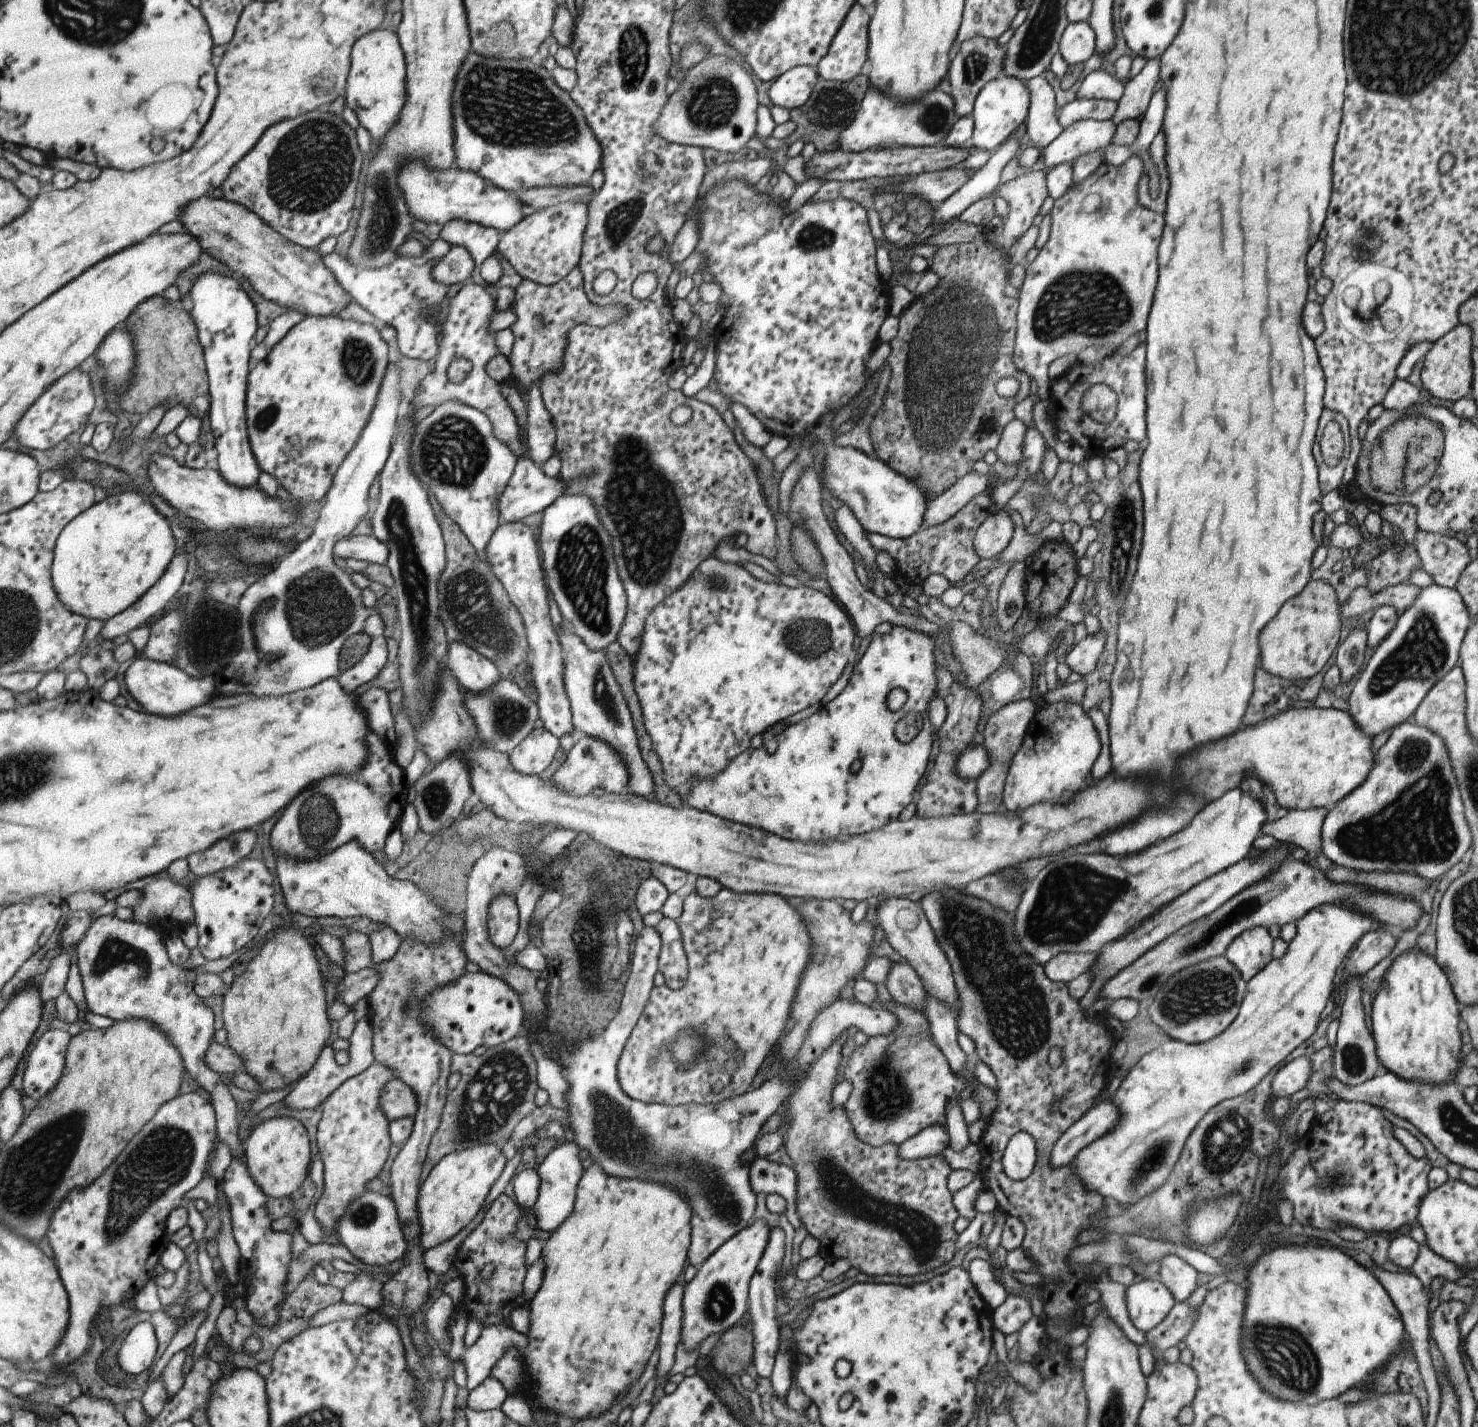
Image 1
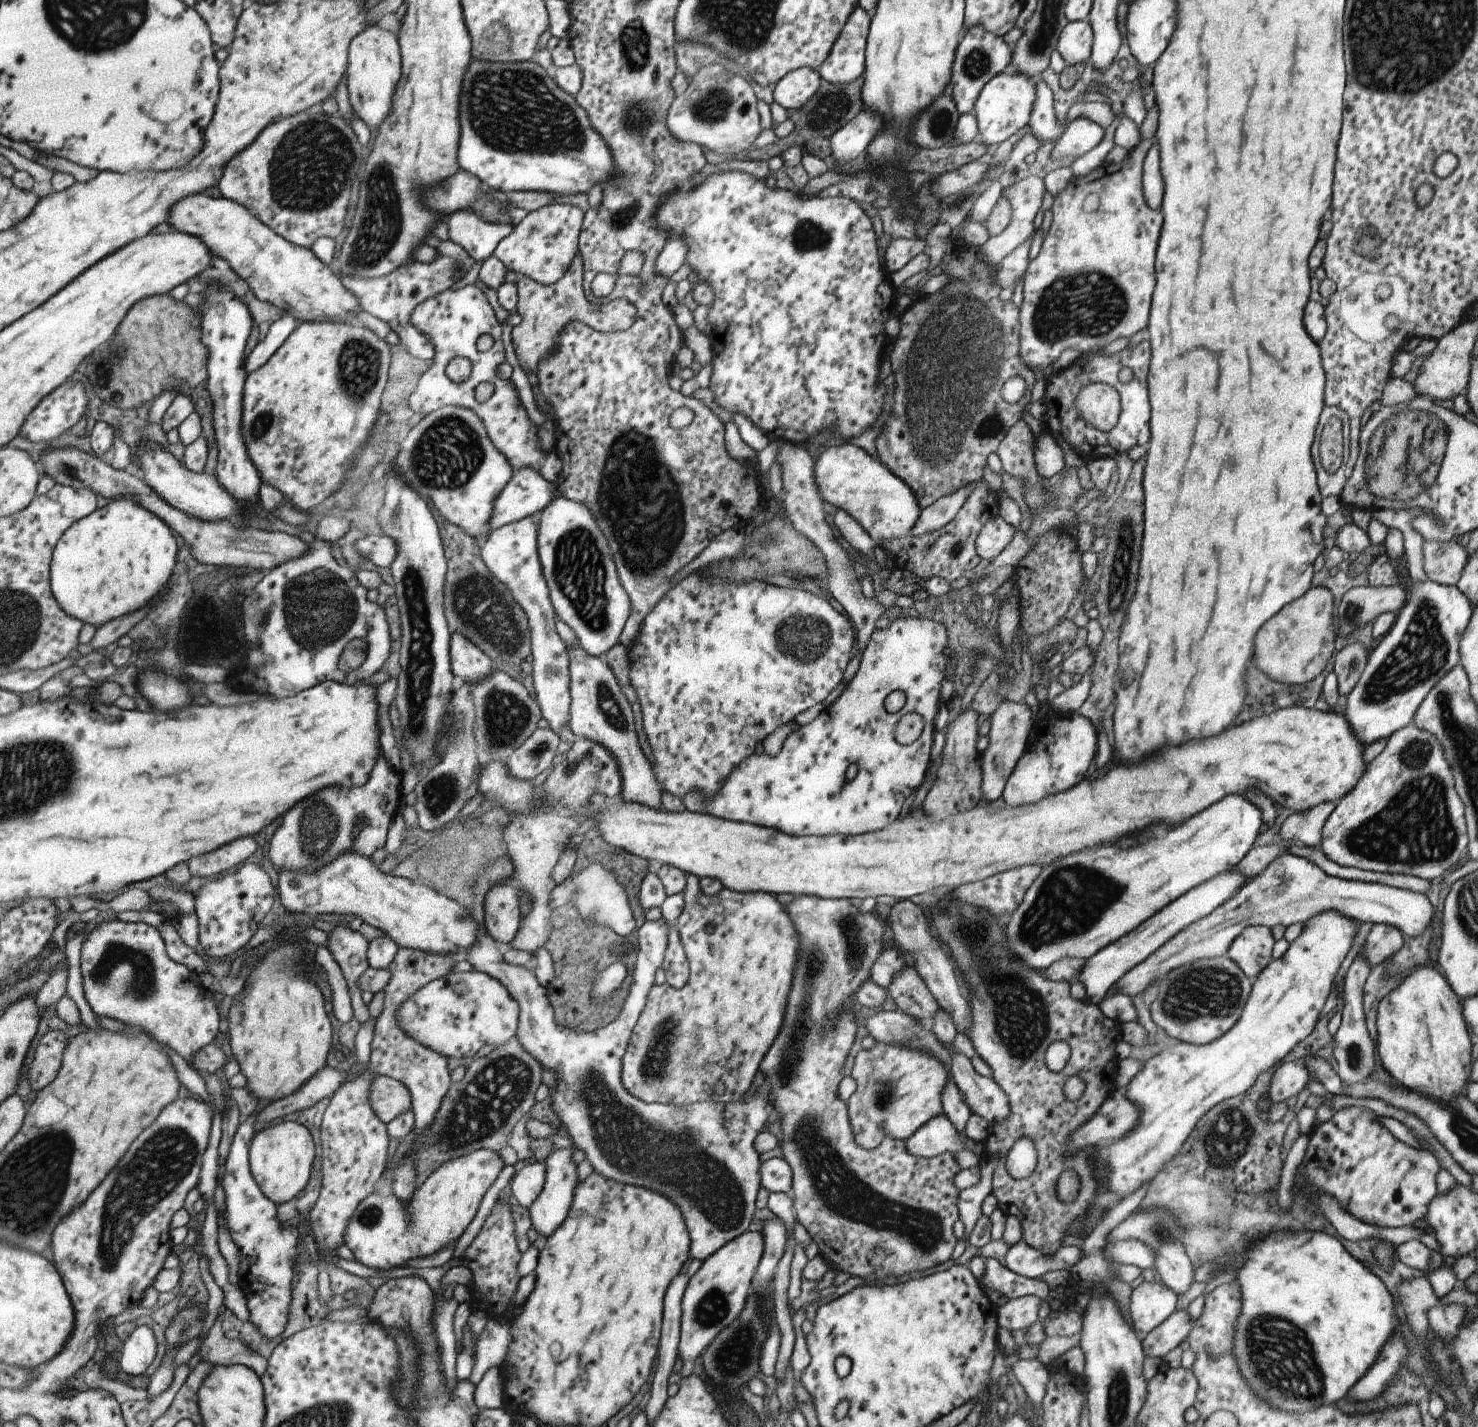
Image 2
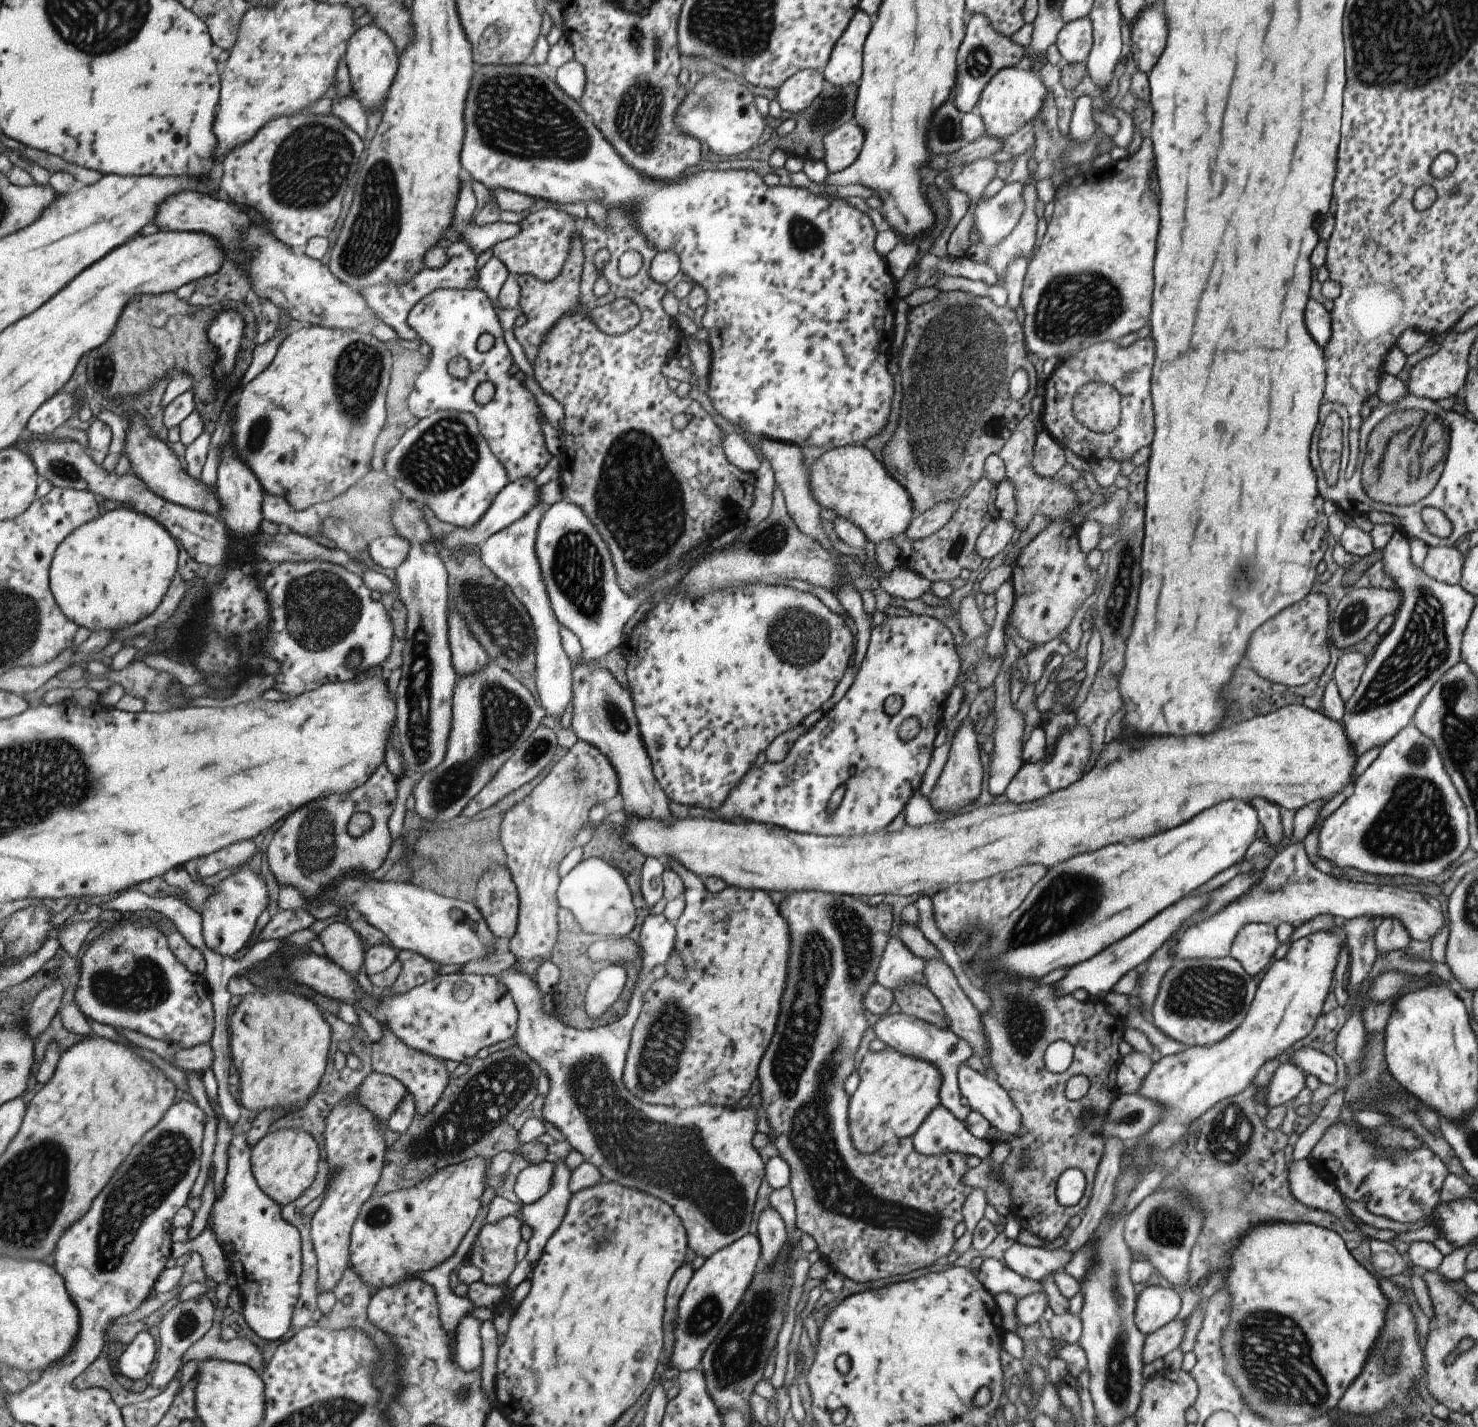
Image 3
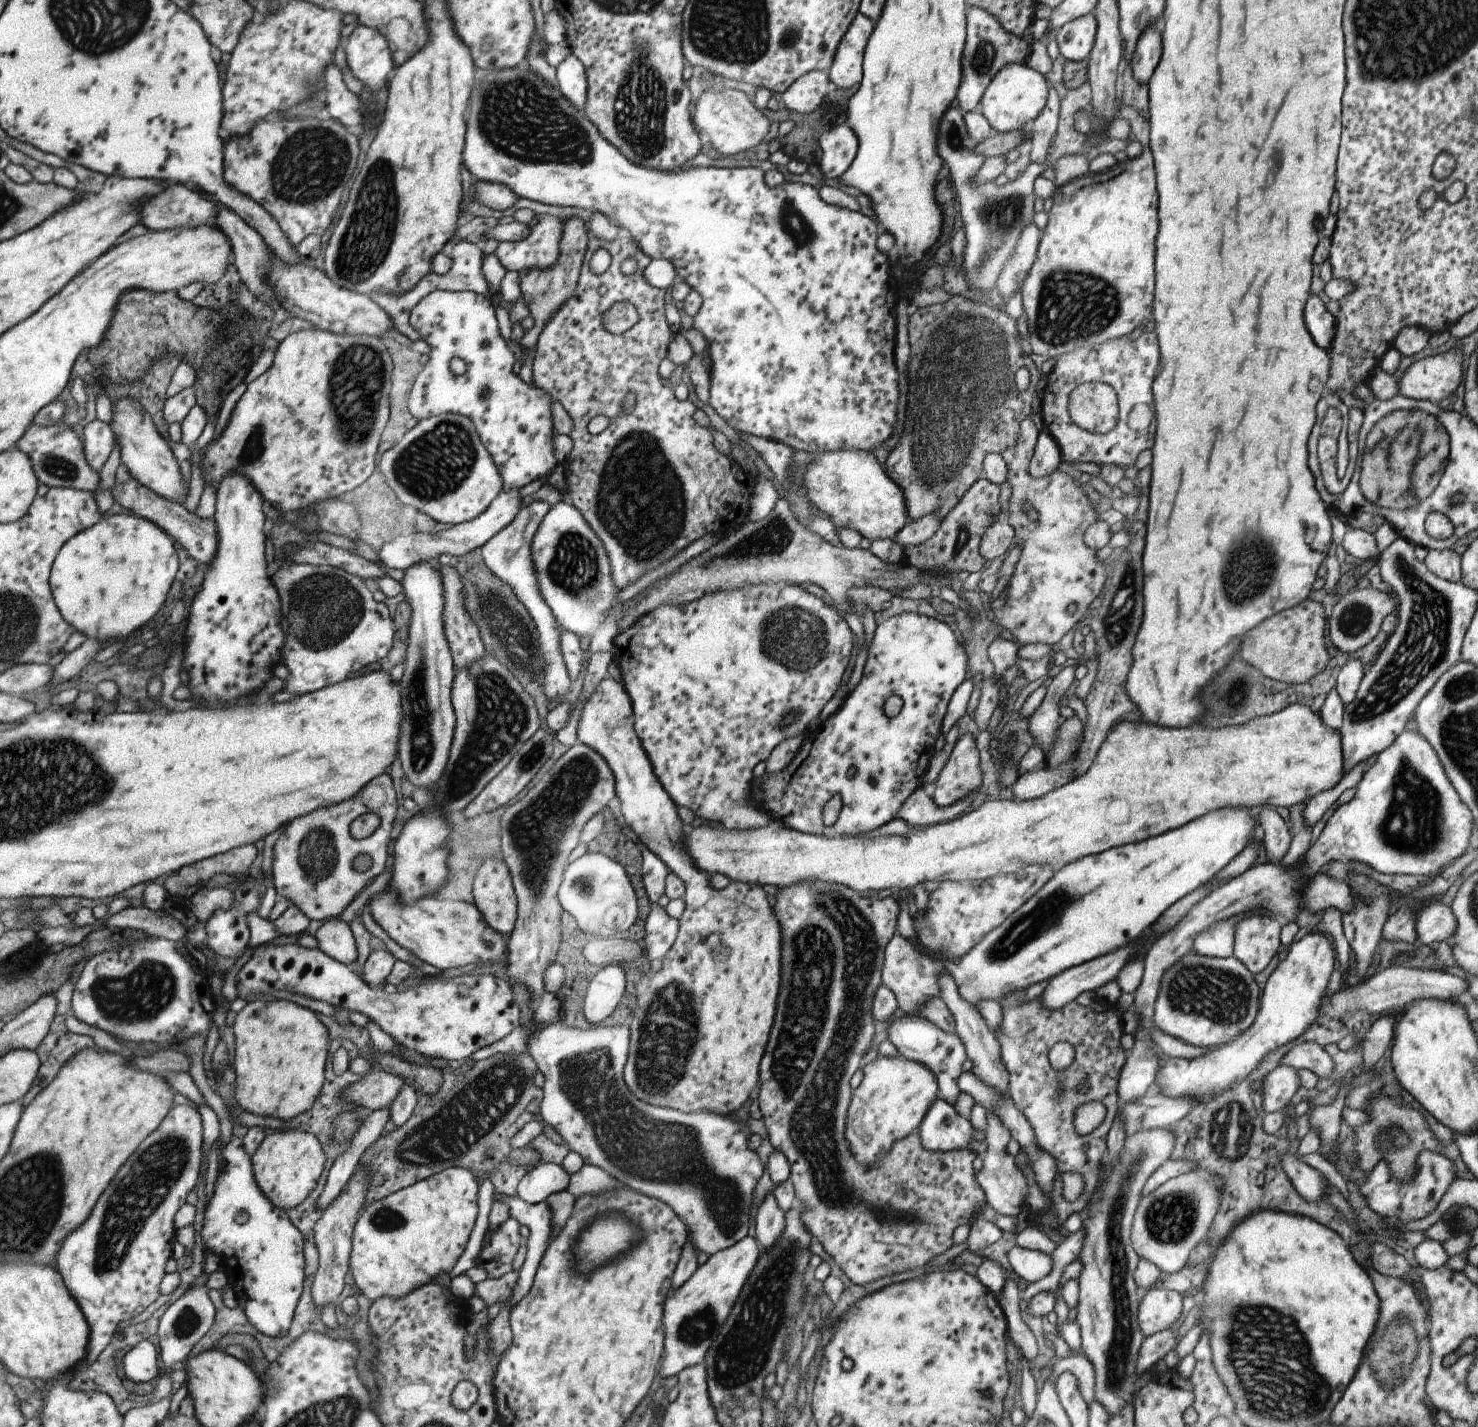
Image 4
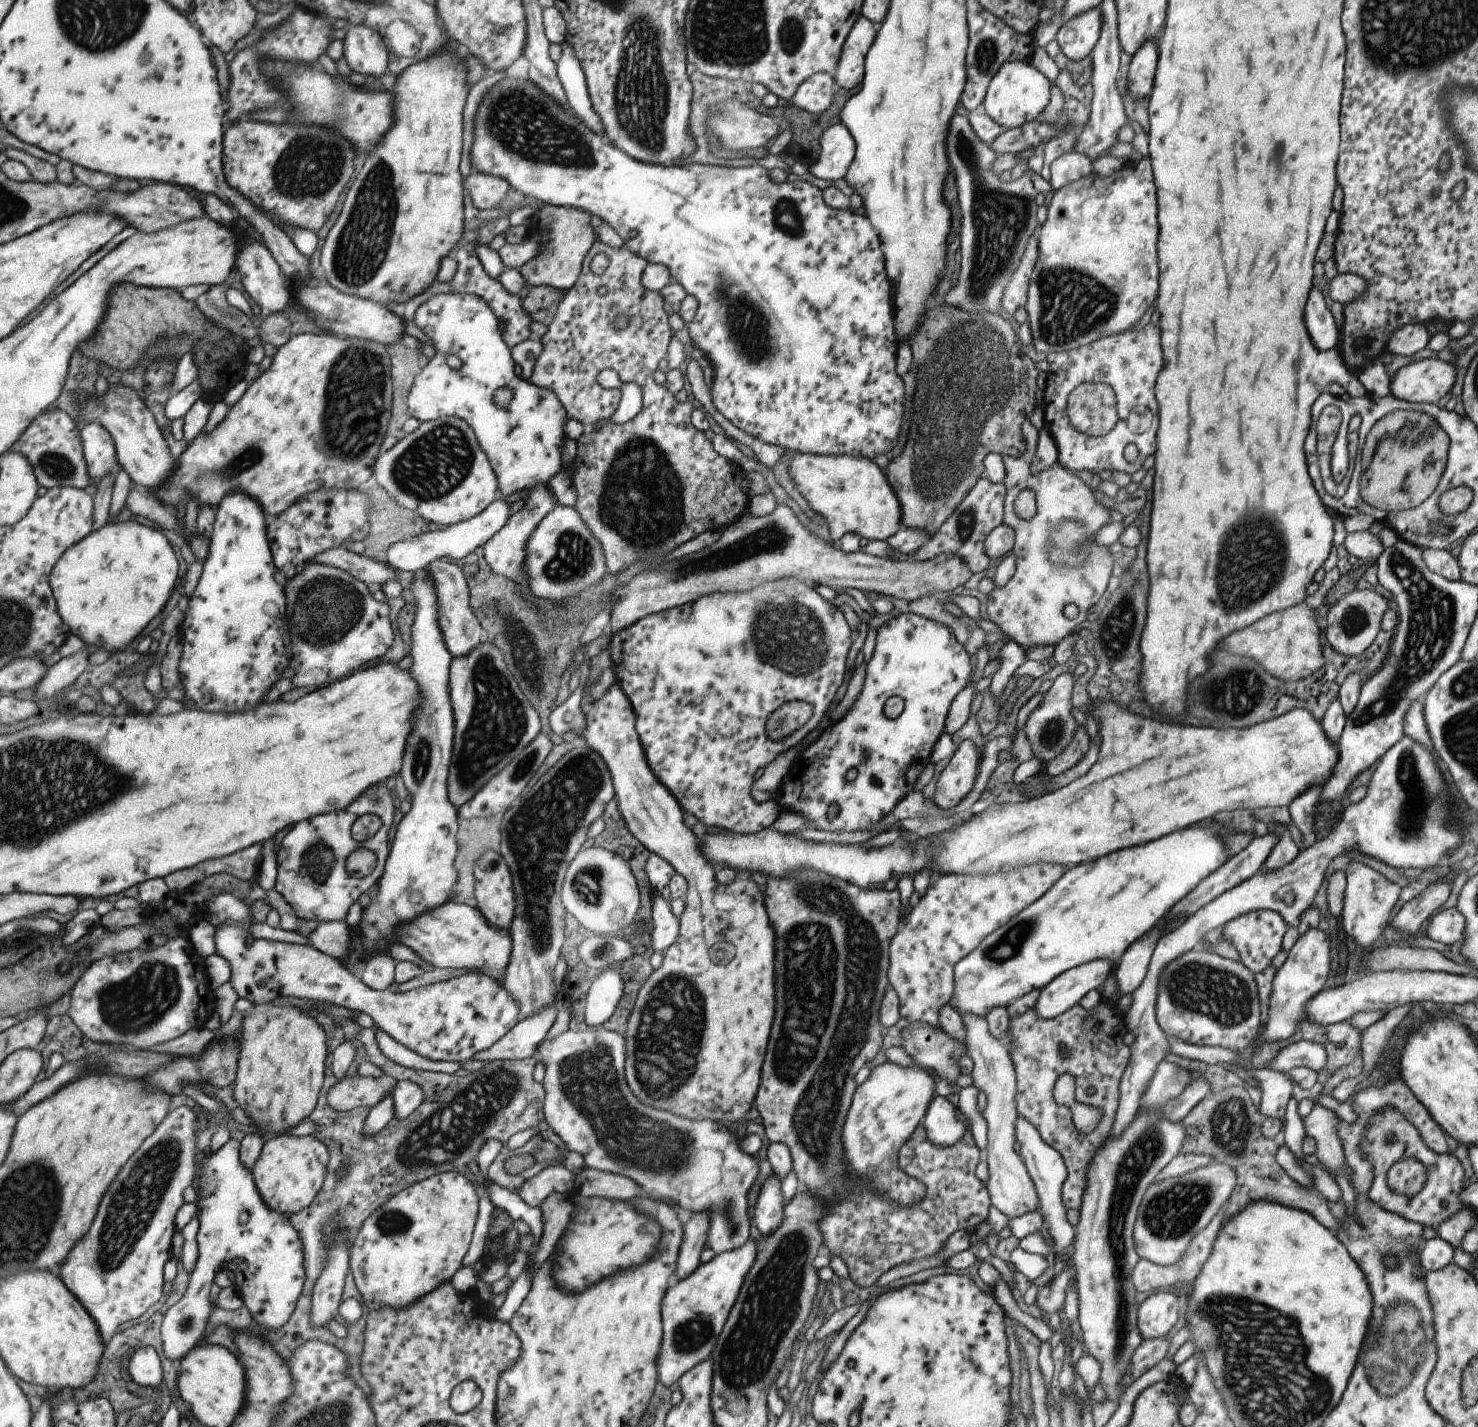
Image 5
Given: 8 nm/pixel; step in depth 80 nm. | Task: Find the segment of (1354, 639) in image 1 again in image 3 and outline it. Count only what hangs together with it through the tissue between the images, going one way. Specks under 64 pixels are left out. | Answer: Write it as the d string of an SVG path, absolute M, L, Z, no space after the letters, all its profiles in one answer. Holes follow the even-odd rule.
M1353 652L1343 653L1336 661L1333 676L1339 696L1344 701L1353 694L1359 684L1367 660L1360 653Z

